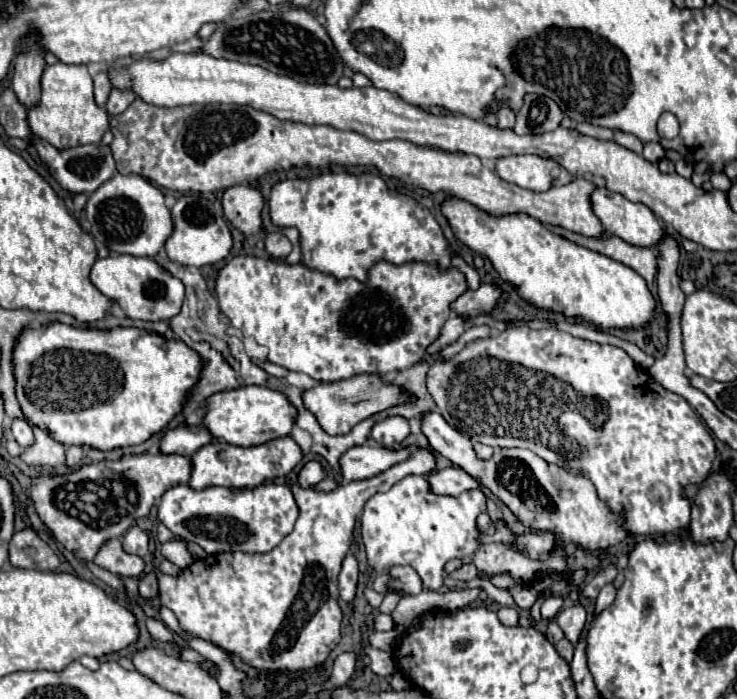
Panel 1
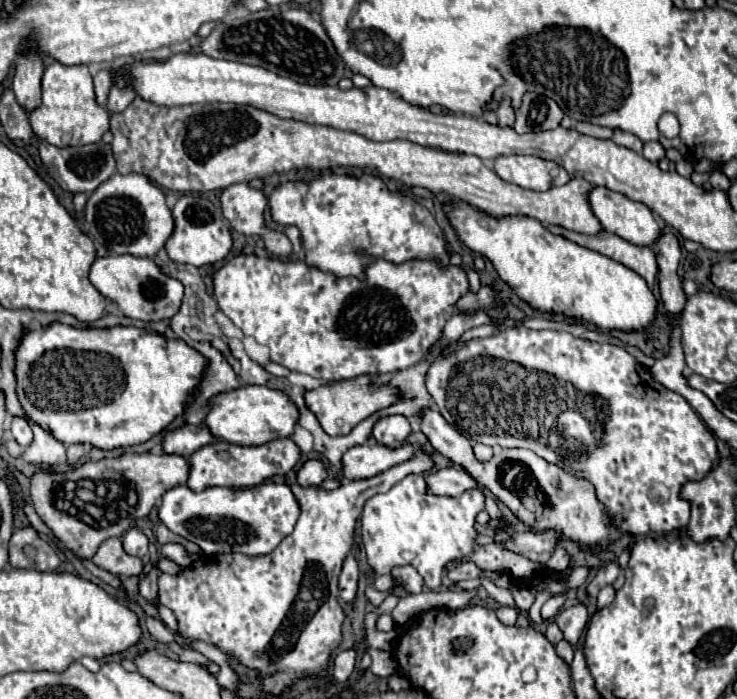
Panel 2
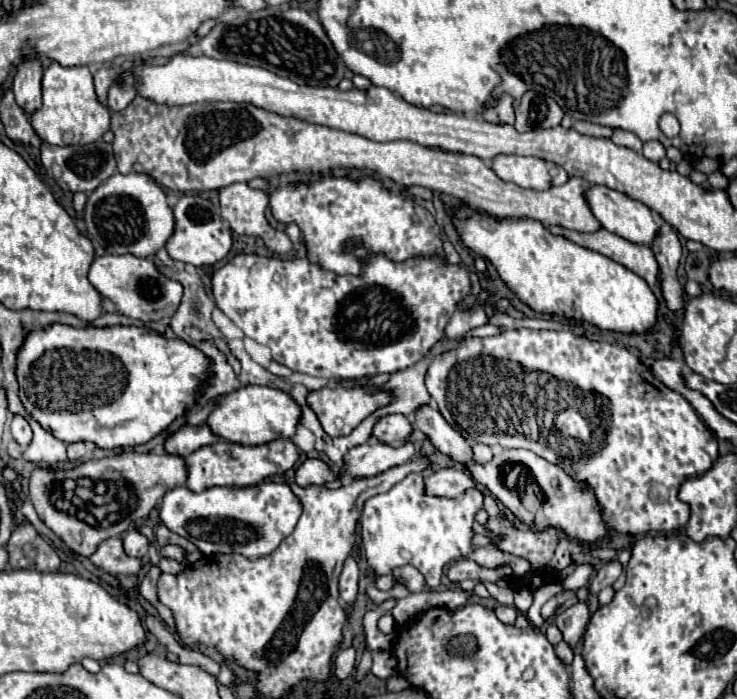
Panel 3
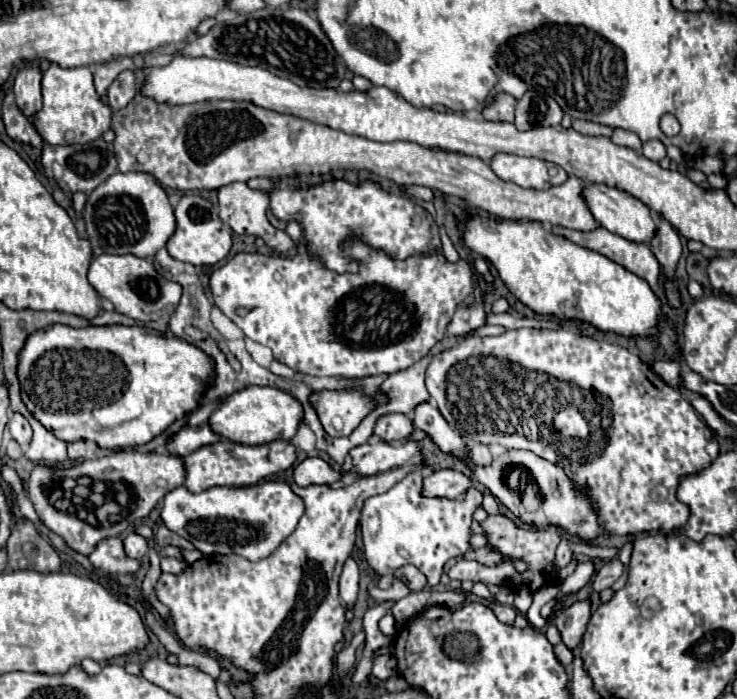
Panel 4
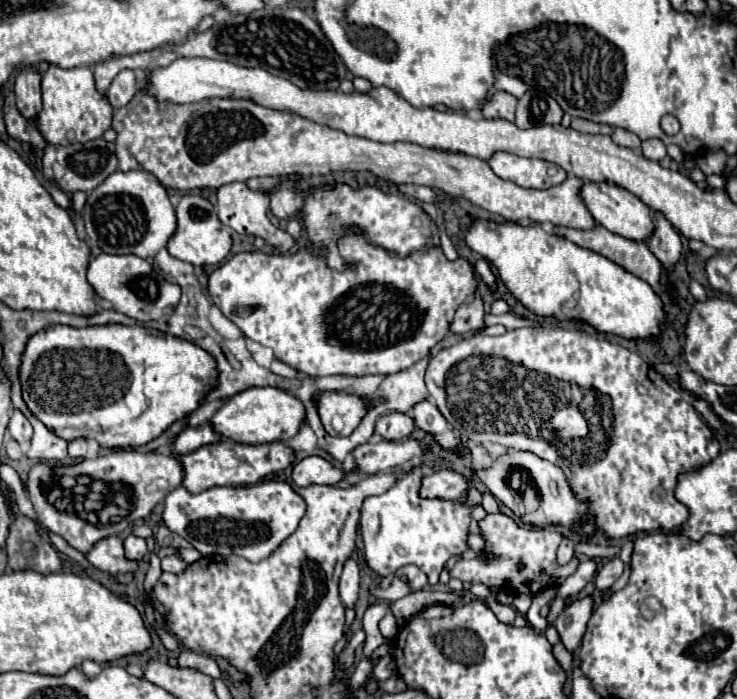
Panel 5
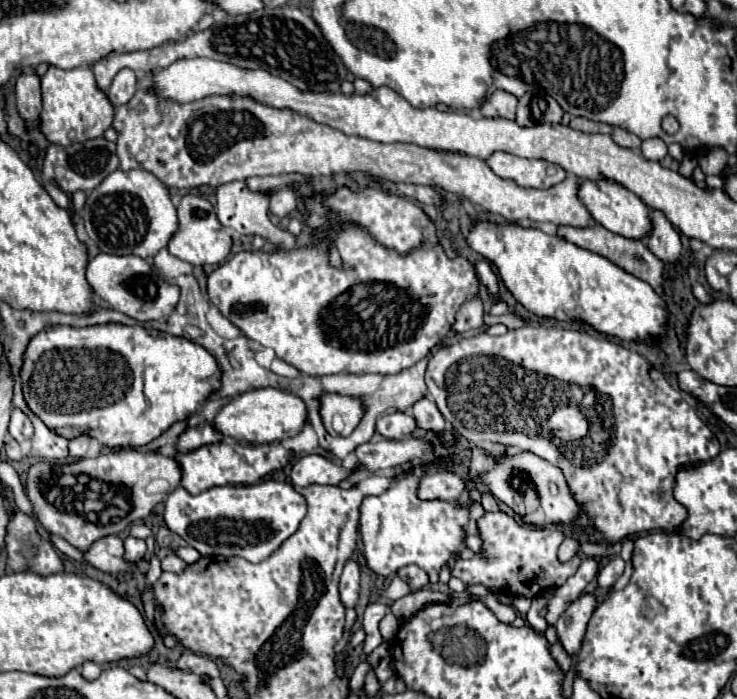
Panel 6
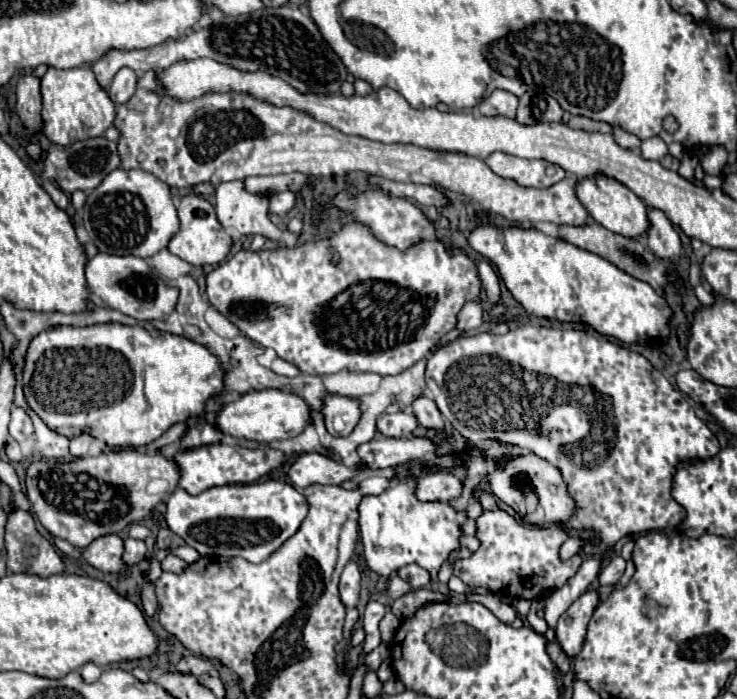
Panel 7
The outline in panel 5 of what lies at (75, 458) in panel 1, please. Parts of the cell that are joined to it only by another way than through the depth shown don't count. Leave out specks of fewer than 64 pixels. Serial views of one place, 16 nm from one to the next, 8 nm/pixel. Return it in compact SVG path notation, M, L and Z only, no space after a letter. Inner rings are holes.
M76 438L76 440L72 440L72 442L68 444L68 454L70 454L72 458L87 456L91 450L93 456L95 454L96 457L100 449L101 446L95 440L90 440L88 438Z

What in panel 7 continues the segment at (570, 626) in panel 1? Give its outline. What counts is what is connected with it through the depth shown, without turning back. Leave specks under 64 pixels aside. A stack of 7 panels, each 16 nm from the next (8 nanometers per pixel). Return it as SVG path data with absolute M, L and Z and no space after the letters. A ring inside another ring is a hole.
M586 590L558 620L556 626L556 642L560 644L562 652L568 658L574 658L580 654L584 638L586 638L586 626L592 618L592 612L598 606L598 592Z

